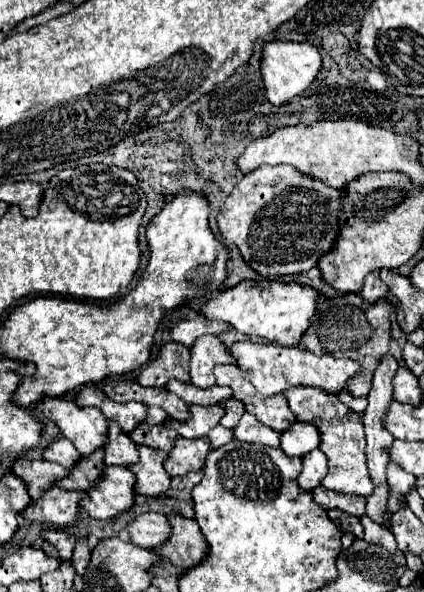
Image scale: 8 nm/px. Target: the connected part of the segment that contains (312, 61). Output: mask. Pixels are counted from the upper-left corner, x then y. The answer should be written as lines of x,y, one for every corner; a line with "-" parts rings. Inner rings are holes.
280,40
264,44
262,76
264,76
264,86
266,86
266,98
274,106
288,104
292,98
306,92
306,88
316,80
320,68
322,68
322,56
320,56
320,50
312,44
280,42

